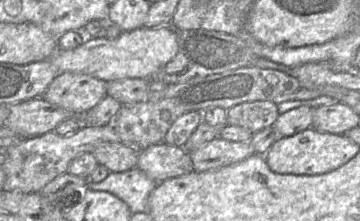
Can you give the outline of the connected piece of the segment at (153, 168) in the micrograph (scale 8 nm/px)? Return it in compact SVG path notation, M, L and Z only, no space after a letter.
M165 142L141 150L136 167L157 184L194 171L189 153Z

